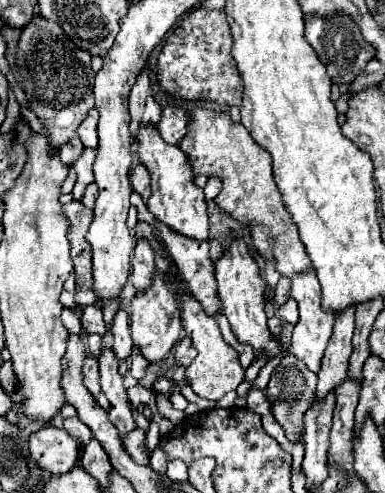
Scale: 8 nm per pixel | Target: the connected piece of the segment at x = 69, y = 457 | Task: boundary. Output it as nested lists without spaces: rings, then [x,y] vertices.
[[[46,426],[30,436],[30,454],[40,468],[52,474],[66,474],[78,464],[82,442],[72,438],[66,430]]]

